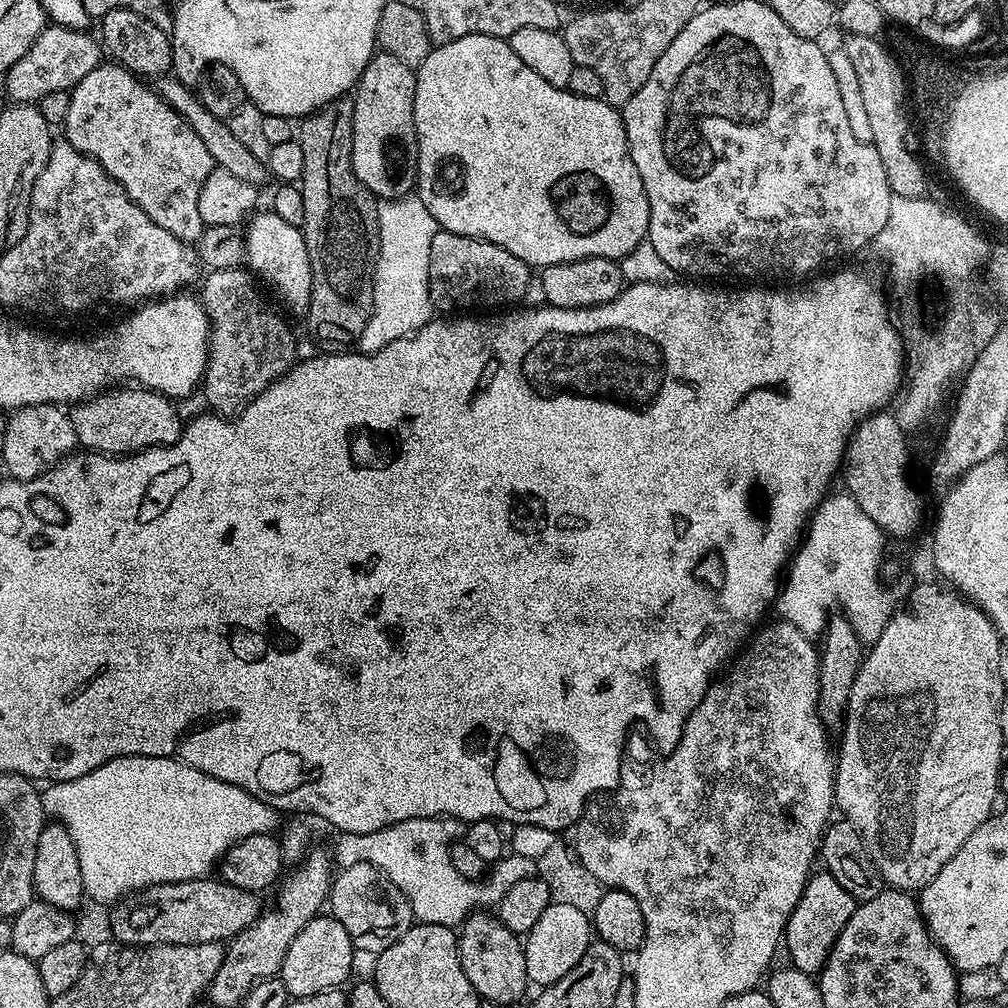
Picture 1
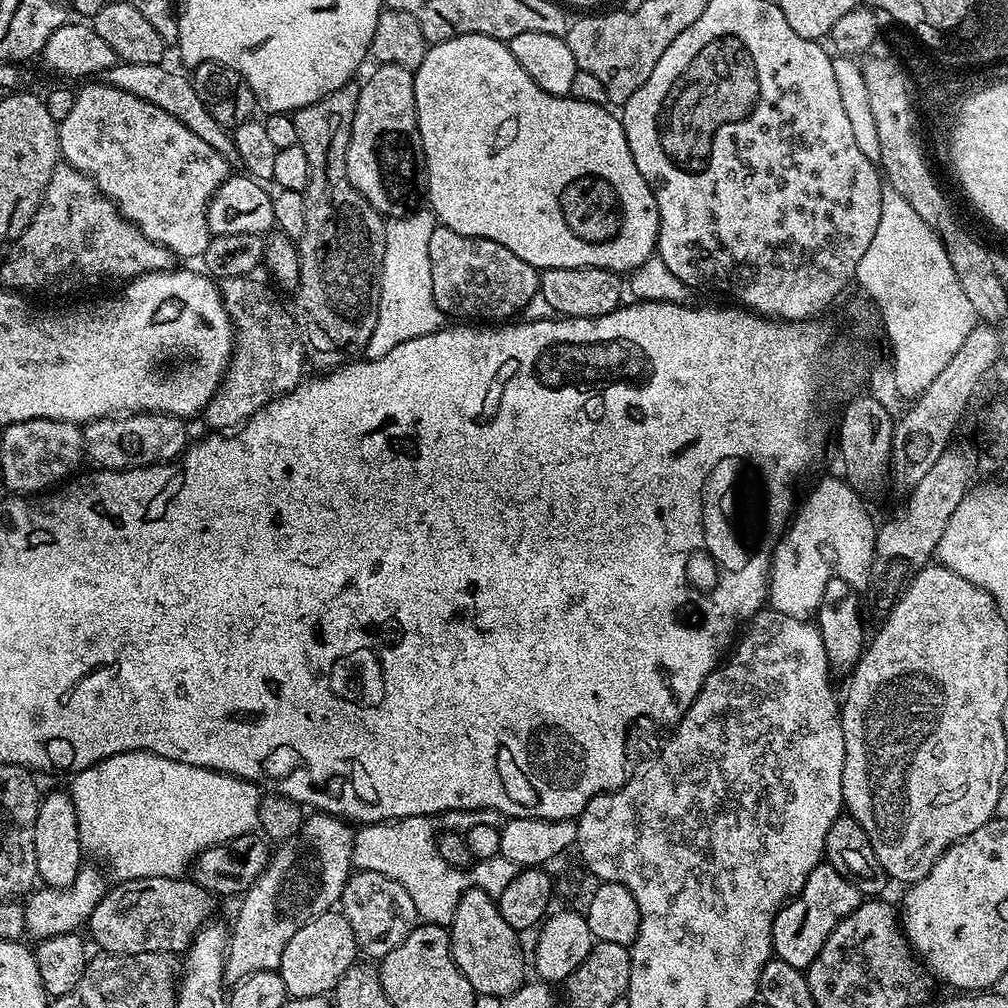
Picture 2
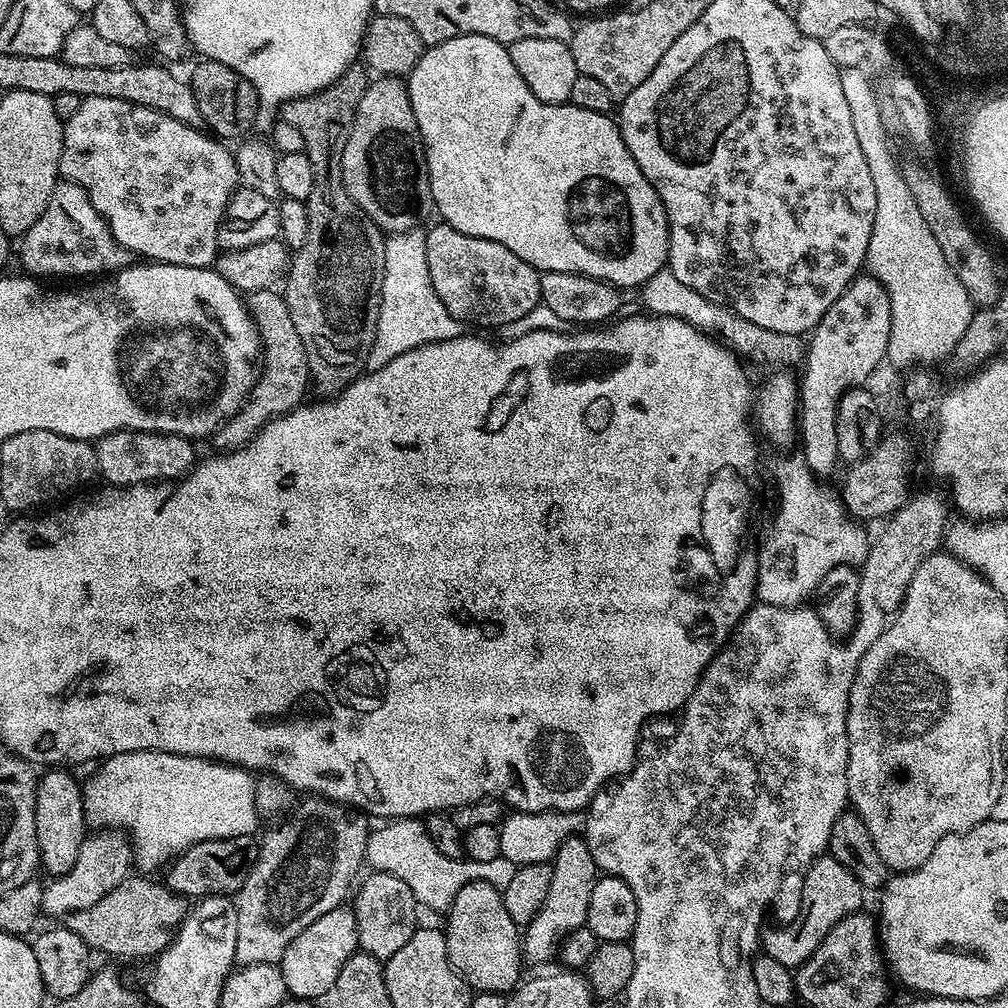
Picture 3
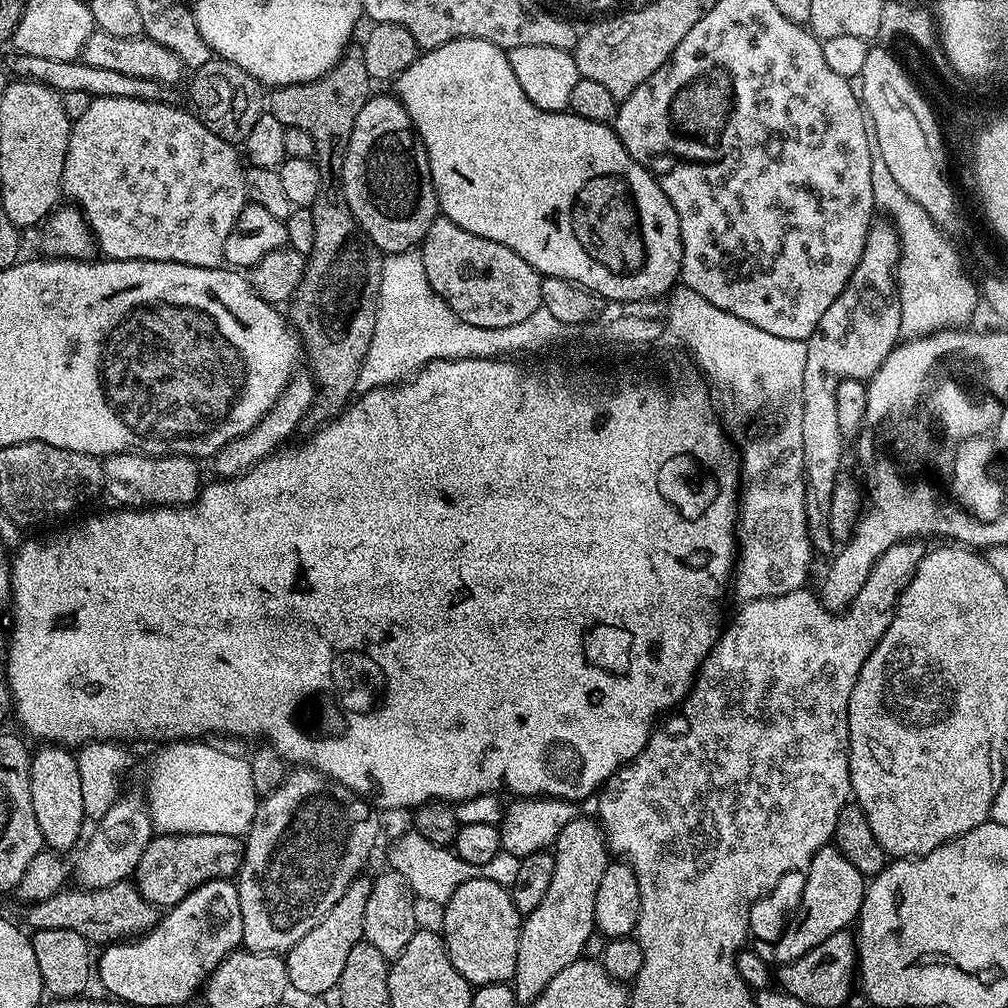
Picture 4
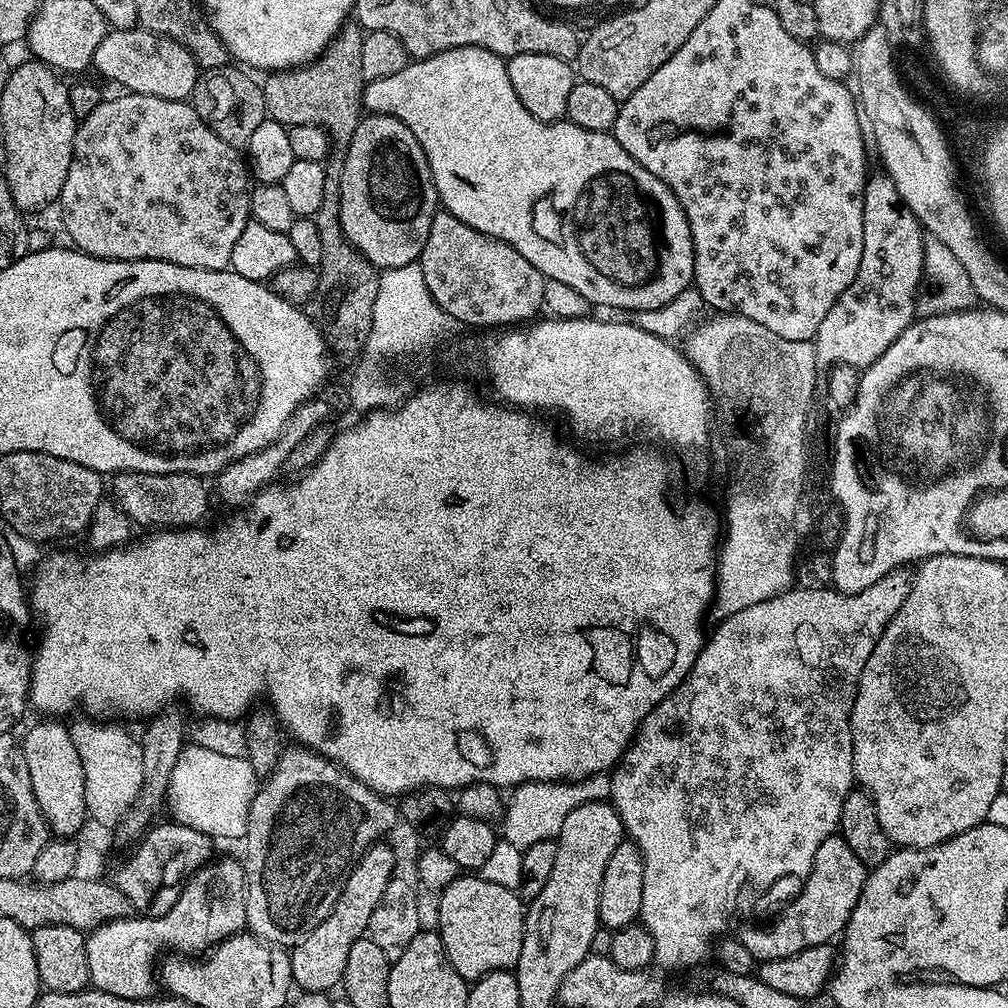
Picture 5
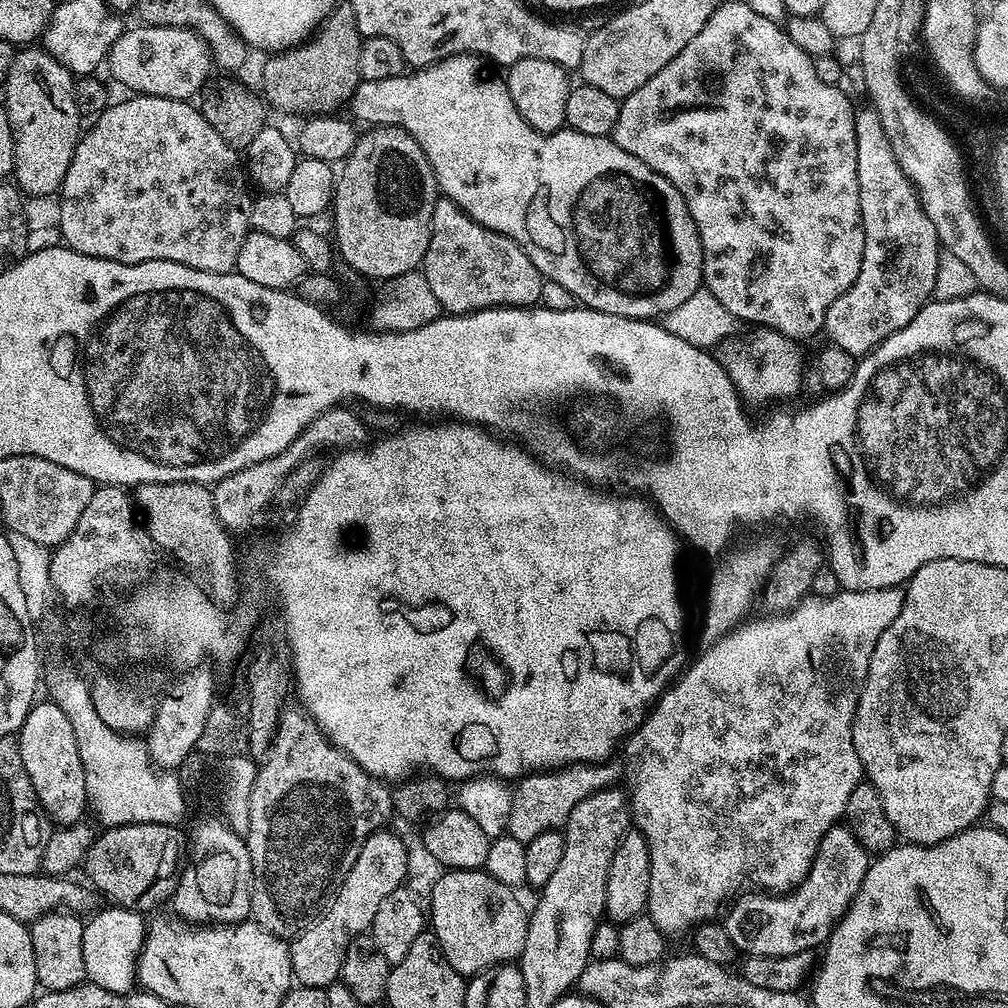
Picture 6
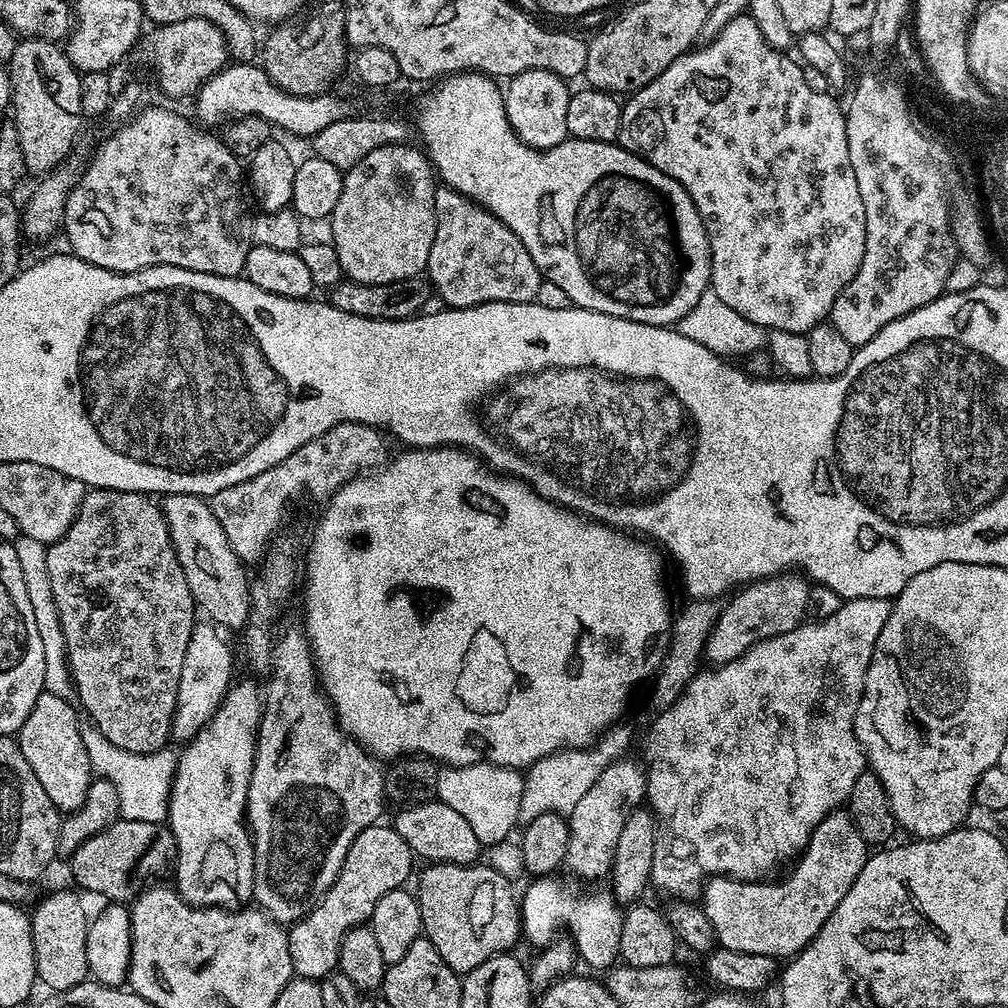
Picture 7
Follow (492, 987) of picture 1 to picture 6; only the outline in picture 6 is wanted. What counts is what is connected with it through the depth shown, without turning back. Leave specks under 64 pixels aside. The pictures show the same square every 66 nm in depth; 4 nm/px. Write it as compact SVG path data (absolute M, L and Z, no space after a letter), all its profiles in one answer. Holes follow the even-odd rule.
M453 868L441 871L441 876L432 884L432 897L426 900L426 916L430 921L430 931L436 936L438 946L458 970L458 974L465 978L476 976L495 964L507 964L519 961L522 950L526 946L526 934L528 933L529 913L524 912L520 900L515 891L506 887L502 882L495 880L486 870L462 870Z

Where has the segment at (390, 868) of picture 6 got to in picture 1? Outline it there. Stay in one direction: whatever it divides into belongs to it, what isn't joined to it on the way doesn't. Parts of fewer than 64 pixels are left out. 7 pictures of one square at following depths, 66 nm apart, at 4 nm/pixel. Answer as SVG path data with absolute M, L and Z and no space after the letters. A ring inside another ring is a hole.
M317 914L310 922L306 922L306 926L302 926L300 933L290 942L290 950L286 950L278 978L292 998L347 985L348 975L352 972L352 952L354 945L342 922L338 922L331 914Z

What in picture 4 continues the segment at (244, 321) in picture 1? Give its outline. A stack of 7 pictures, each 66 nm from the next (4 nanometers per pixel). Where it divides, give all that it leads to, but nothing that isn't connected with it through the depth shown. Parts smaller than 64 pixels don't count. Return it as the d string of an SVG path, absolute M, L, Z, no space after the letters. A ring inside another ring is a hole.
M304 374L293 375L289 380L284 393L279 396L274 405L265 416L260 420L257 428L251 428L244 436L240 436L234 442L230 442L214 457L216 463L215 475L220 478L231 478L240 475L241 472L247 472L252 465L263 460L265 456L272 455L277 448L285 443L284 440L300 423L304 420L304 415L314 408L314 381L311 375Z

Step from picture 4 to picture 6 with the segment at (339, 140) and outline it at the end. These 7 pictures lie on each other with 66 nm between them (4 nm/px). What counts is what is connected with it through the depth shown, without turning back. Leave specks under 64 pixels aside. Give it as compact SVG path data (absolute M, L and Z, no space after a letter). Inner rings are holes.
M346 2L337 3L303 44L295 44L293 48L267 57L269 60L265 62L264 73L260 76L267 107L299 118L332 114L340 107L343 109L360 85L358 54L361 39L358 22L354 22L354 10Z

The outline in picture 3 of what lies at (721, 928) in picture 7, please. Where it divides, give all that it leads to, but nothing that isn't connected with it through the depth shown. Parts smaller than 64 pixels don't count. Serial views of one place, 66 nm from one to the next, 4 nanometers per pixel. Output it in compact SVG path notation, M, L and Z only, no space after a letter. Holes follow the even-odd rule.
M830 855L817 856L807 865L803 875L805 885L802 889L802 904L798 916L789 924L773 927L773 932L765 931L762 936L763 951L770 958L778 958L782 966L793 970L806 963L810 954L814 954L814 950L822 946L822 938L826 938L826 934L830 934L830 930L834 930L834 926L838 926L842 918L846 918L852 912L861 911L863 904L860 903L866 896L866 889L860 885L858 878L854 878L854 874L850 874L850 870L842 866L842 862Z

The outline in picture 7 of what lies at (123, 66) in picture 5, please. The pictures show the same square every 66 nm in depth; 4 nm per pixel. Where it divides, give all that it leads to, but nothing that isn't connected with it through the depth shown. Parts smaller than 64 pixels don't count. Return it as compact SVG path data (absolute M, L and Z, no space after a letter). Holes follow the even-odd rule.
M186 18L186 22L161 24L151 30L152 33L149 31L139 41L138 52L144 55L146 63L152 64L161 90L176 100L183 96L195 97L203 84L229 63L228 47L222 38L222 30L218 30L214 22L206 22L206 18Z

